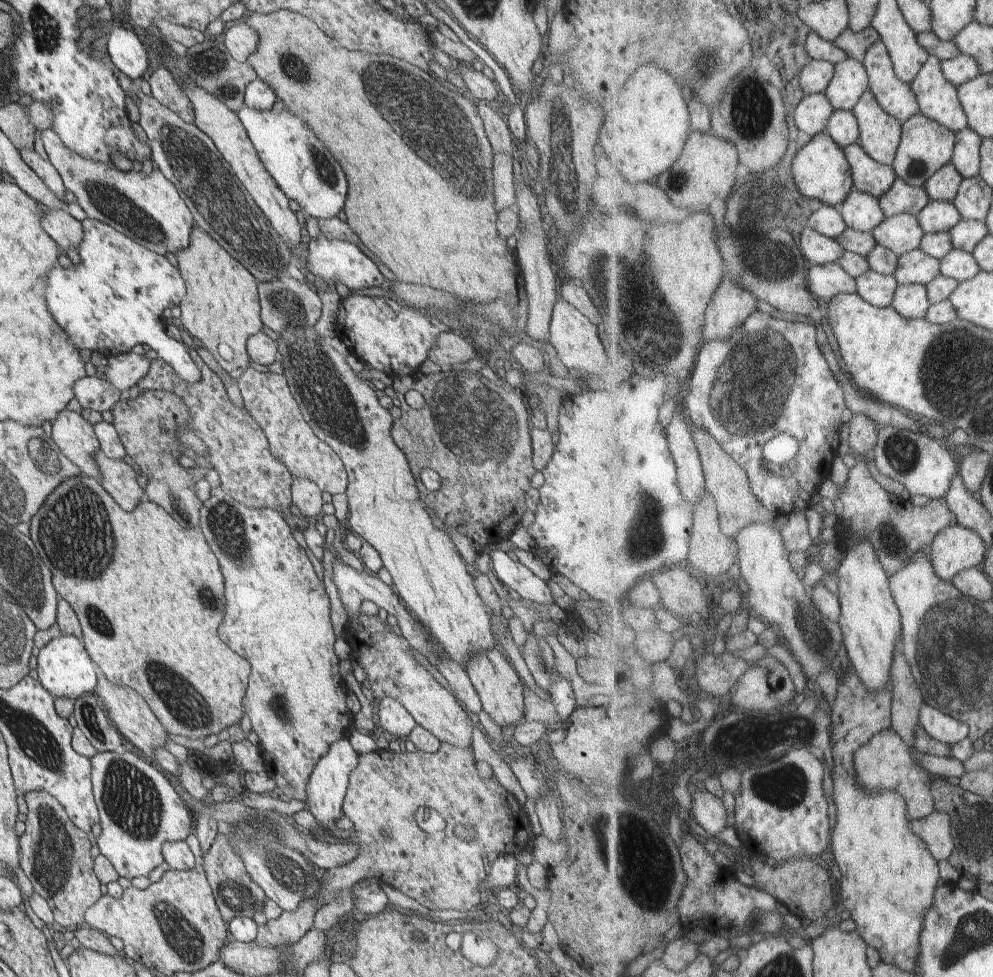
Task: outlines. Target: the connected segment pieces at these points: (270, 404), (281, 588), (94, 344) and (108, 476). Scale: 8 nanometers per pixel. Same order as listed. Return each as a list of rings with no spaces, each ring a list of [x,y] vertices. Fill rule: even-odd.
[[[248,367],[237,380],[245,409],[254,417],[265,432],[272,456],[290,471],[294,479],[308,479],[315,482],[321,492],[332,496],[347,492],[349,480],[342,459],[320,440],[303,419],[300,407],[292,396],[286,377],[273,372],[260,372]]]
[[[212,488],[211,495],[208,497],[208,500],[203,501],[203,505],[199,510],[199,526],[212,552],[214,552],[219,560],[223,579],[225,580],[226,618],[224,618],[224,622],[218,628],[218,632],[220,632],[219,637],[224,644],[227,644],[236,654],[239,654],[251,664],[248,688],[243,698],[244,713],[248,714],[251,720],[251,729],[259,736],[258,747],[265,762],[266,772],[272,778],[276,778],[276,788],[282,790],[288,798],[298,798],[298,800],[307,803],[306,785],[311,772],[314,770],[318,760],[328,752],[330,744],[340,740],[344,736],[344,732],[352,728],[352,716],[354,714],[347,708],[348,690],[340,675],[339,662],[341,660],[334,653],[334,642],[336,639],[334,637],[332,621],[330,621],[330,598],[326,593],[324,583],[316,575],[316,570],[312,567],[310,558],[308,558],[305,550],[292,537],[290,525],[278,511],[268,507],[256,508],[242,504],[233,496],[226,494],[222,488]]]
[[[86,218],[83,224],[83,241],[78,248],[82,262],[64,269],[60,264],[51,268],[48,276],[48,308],[58,324],[70,335],[76,347],[97,350],[105,356],[126,353],[136,344],[148,344],[153,356],[162,357],[179,374],[180,378],[190,384],[196,384],[201,378],[200,369],[192,360],[187,345],[172,339],[166,333],[166,318],[162,315],[166,308],[178,305],[186,296],[186,283],[179,268],[173,266],[166,255],[151,251],[138,241],[128,238],[111,226],[96,219]]]
[[[98,449],[94,453],[102,488],[124,509],[130,512],[145,498],[145,490],[138,484],[139,473],[123,460],[113,459]]]

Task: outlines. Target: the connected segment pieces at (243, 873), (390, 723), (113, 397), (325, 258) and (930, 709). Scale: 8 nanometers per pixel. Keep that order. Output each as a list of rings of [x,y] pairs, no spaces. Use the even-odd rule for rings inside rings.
[[[220,824],[214,842],[210,845],[204,860],[201,862],[205,868],[217,907],[226,923],[234,917],[252,917],[256,911],[262,911],[266,896],[264,891],[250,878],[243,860],[232,850],[229,833],[233,829],[228,824]]]
[[[384,696],[377,705],[380,722],[377,732],[390,732],[395,738],[401,739],[409,736],[417,725],[412,715],[397,700]]]
[[[94,375],[75,382],[75,398],[82,408],[92,408],[98,412],[111,410],[120,401],[118,390],[108,379]]]
[[[310,239],[308,246],[307,268],[317,279],[328,280],[329,284],[344,284],[349,290],[383,286],[387,282],[378,266],[355,245],[348,241],[326,240],[324,246],[316,248],[316,242]]]
[[[926,702],[921,714],[922,725],[938,740],[955,745],[970,738],[972,727],[970,723],[944,712]]]

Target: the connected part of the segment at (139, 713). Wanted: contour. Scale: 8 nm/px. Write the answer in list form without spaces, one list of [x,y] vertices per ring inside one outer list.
[[[97,670],[97,685],[94,692],[103,702],[109,719],[114,723],[119,733],[128,738],[136,748],[140,748],[148,759],[150,758],[156,764],[156,759],[153,758],[154,749],[158,747],[164,748],[165,742],[170,739],[166,734],[167,730],[150,710],[146,700],[132,687],[110,682],[100,670]]]

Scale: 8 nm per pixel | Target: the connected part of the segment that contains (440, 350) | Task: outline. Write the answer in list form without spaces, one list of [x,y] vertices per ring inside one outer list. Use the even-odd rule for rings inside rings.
[[[453,331],[438,335],[437,342],[429,350],[430,360],[441,368],[462,364],[476,358],[476,351],[465,333],[459,335]]]

